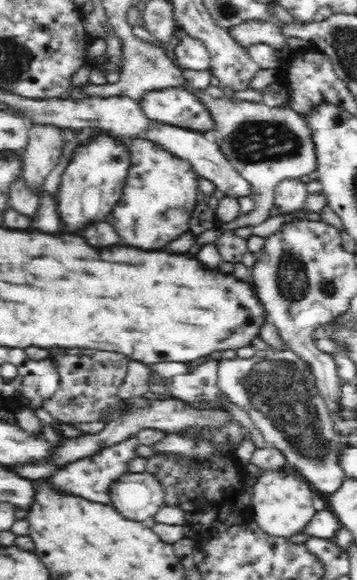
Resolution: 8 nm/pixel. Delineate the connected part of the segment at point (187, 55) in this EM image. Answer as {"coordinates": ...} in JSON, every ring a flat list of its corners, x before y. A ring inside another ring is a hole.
{"coordinates":[[179,34,170,48,170,54,180,69,192,69,198,73,209,70,210,55,198,38]]}

